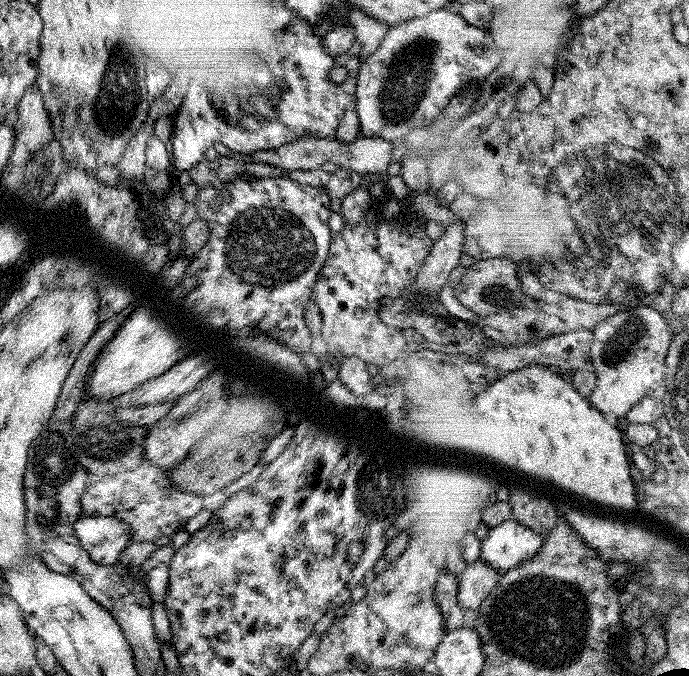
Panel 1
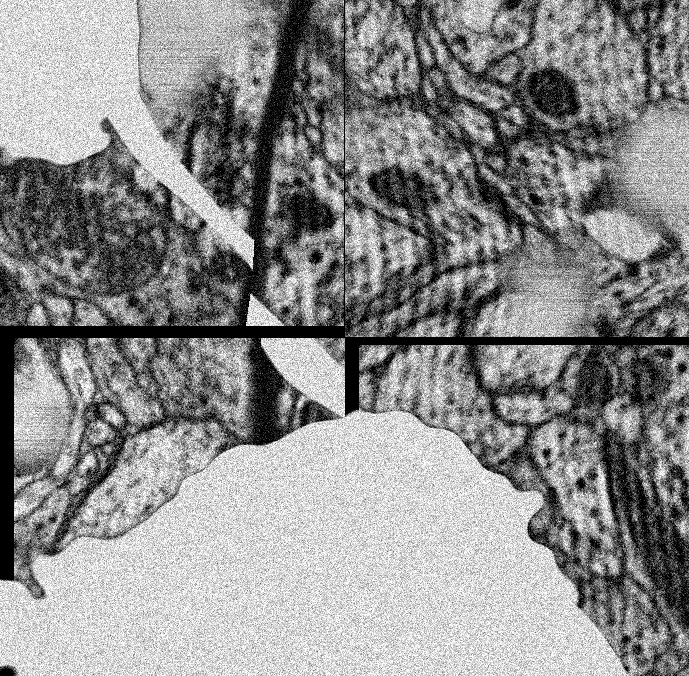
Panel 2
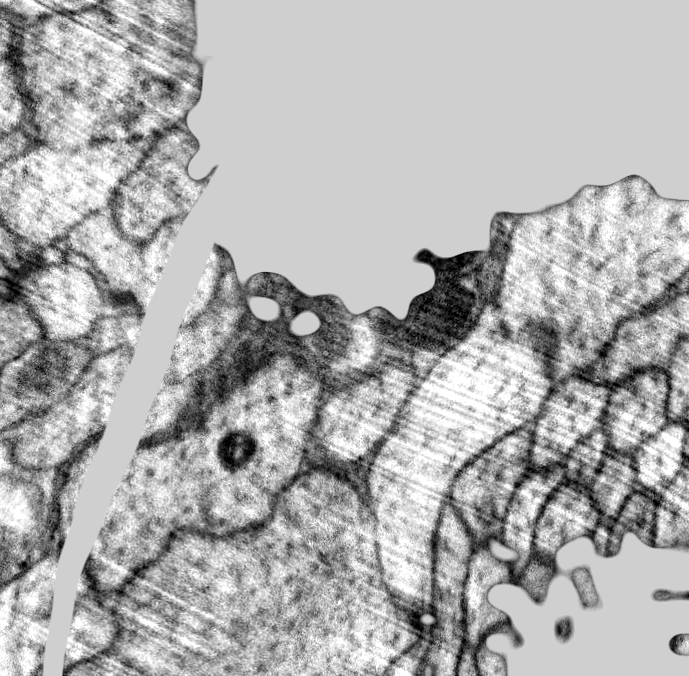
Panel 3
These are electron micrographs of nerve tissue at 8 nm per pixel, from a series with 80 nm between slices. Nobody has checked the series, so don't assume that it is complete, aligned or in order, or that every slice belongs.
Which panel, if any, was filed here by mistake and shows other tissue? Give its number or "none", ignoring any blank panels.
3

